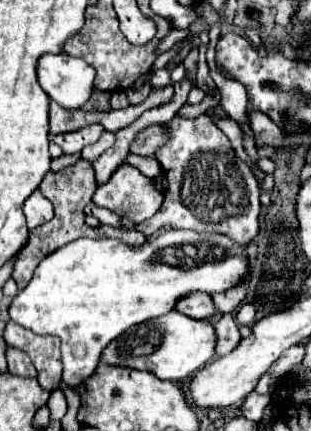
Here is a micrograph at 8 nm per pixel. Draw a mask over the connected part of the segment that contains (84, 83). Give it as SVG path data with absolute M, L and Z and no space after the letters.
M68 53L42 55L38 63L42 89L64 109L82 109L92 99L94 77L94 67Z

